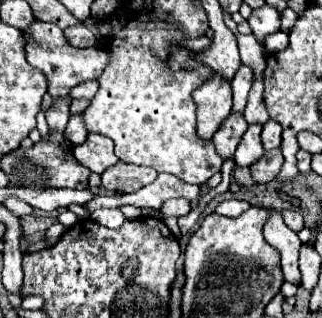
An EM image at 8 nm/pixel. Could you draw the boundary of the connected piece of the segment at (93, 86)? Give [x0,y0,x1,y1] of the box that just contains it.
[70,81,98,99]

